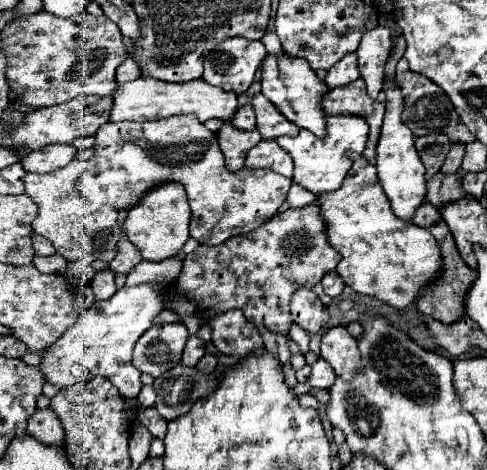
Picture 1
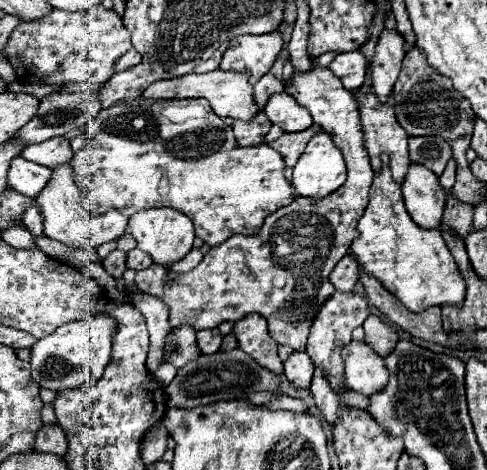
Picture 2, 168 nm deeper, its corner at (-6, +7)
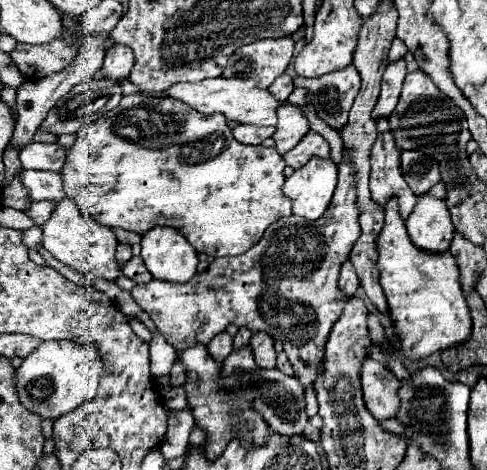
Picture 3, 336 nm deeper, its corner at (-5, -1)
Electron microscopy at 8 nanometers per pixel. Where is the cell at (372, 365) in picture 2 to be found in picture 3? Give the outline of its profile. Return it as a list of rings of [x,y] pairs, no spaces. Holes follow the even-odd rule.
[[[367,358],[361,372],[361,386],[367,410],[379,422],[397,416],[401,404],[397,392],[401,388],[401,382],[393,376],[391,370],[375,362],[373,358]]]

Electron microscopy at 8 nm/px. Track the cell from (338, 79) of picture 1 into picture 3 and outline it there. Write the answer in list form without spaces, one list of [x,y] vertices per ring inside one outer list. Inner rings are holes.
[[[353,64],[311,80],[297,78],[295,82],[311,94],[311,104],[317,116],[329,128],[341,130],[347,124],[351,104],[359,92],[359,72],[355,72]]]

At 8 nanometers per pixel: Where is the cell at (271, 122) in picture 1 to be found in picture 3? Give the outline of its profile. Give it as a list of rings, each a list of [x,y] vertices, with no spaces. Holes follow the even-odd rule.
[[[289,102],[277,110],[277,116],[279,116],[279,122],[277,122],[273,140],[275,140],[275,150],[283,156],[285,152],[289,152],[299,144],[299,140],[309,130],[309,122],[301,114],[301,110]]]

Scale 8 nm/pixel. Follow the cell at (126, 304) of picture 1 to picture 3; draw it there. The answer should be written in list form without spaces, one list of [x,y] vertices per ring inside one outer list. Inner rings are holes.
[[[53,340],[43,342],[35,352],[23,358],[23,364],[17,368],[15,376],[15,390],[25,410],[37,414],[41,420],[55,420],[75,410],[79,404],[95,398],[99,374],[101,360],[95,350],[69,340]]]

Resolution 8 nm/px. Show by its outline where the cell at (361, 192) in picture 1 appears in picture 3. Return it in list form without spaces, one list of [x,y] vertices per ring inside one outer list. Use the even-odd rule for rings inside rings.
[[[391,198],[385,206],[385,226],[377,238],[377,250],[377,264],[381,270],[379,282],[383,286],[389,316],[405,356],[419,362],[435,352],[463,344],[463,340],[471,336],[471,316],[461,290],[457,262],[449,252],[429,254],[415,248],[405,230],[405,222],[399,216],[395,198]]]

